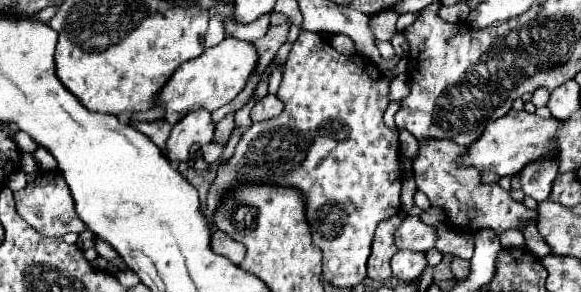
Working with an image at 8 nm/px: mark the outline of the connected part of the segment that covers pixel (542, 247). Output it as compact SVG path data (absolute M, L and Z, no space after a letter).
M530 225L530 227L528 227L526 231L522 231L522 233L524 233L524 237L526 237L526 247L528 247L538 259L550 255L550 247L546 245L544 237L538 233L536 225Z

